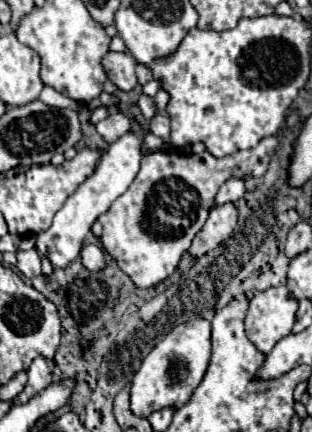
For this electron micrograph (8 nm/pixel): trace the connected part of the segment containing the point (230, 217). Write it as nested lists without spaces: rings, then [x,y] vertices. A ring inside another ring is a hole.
[[[228,203],[228,205],[222,205],[222,207],[214,207],[210,211],[208,221],[200,229],[200,233],[194,237],[188,253],[194,259],[202,257],[204,253],[212,251],[222,241],[226,241],[228,237],[232,237],[234,229],[236,229],[236,211],[234,211],[234,205]]]

